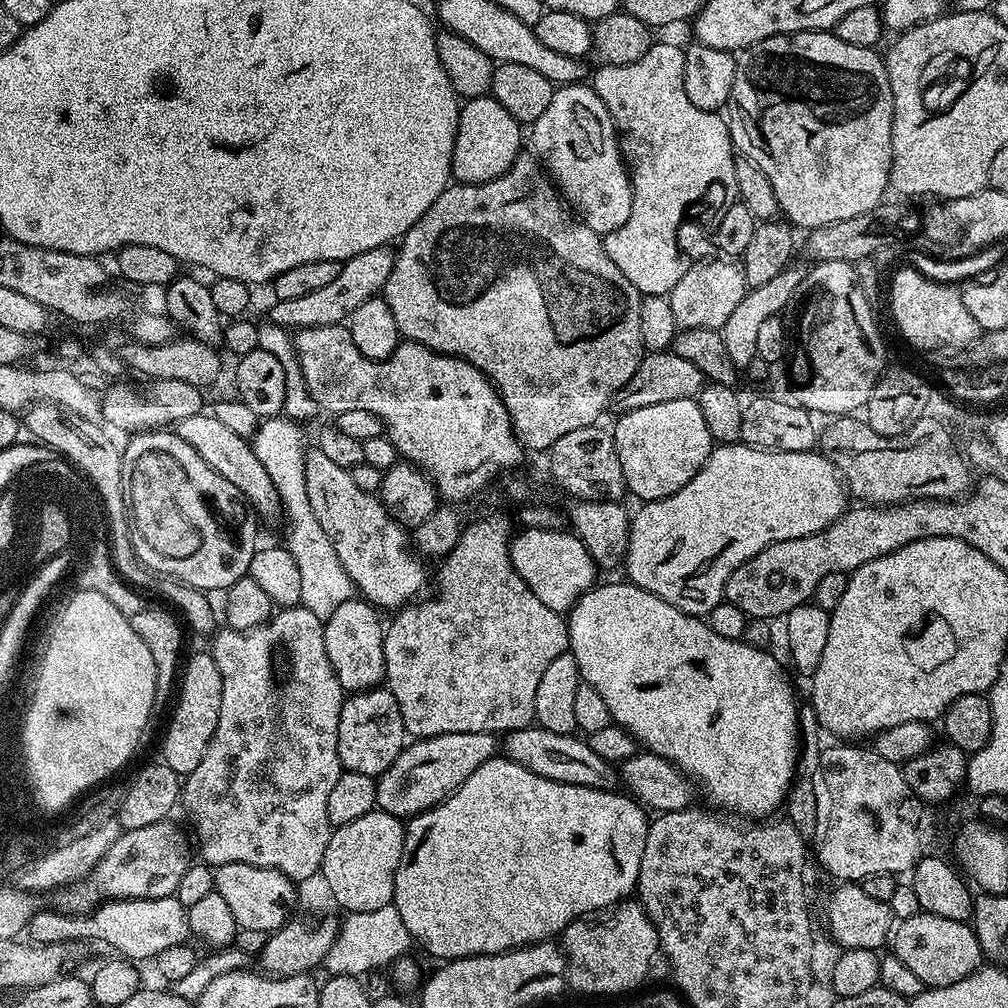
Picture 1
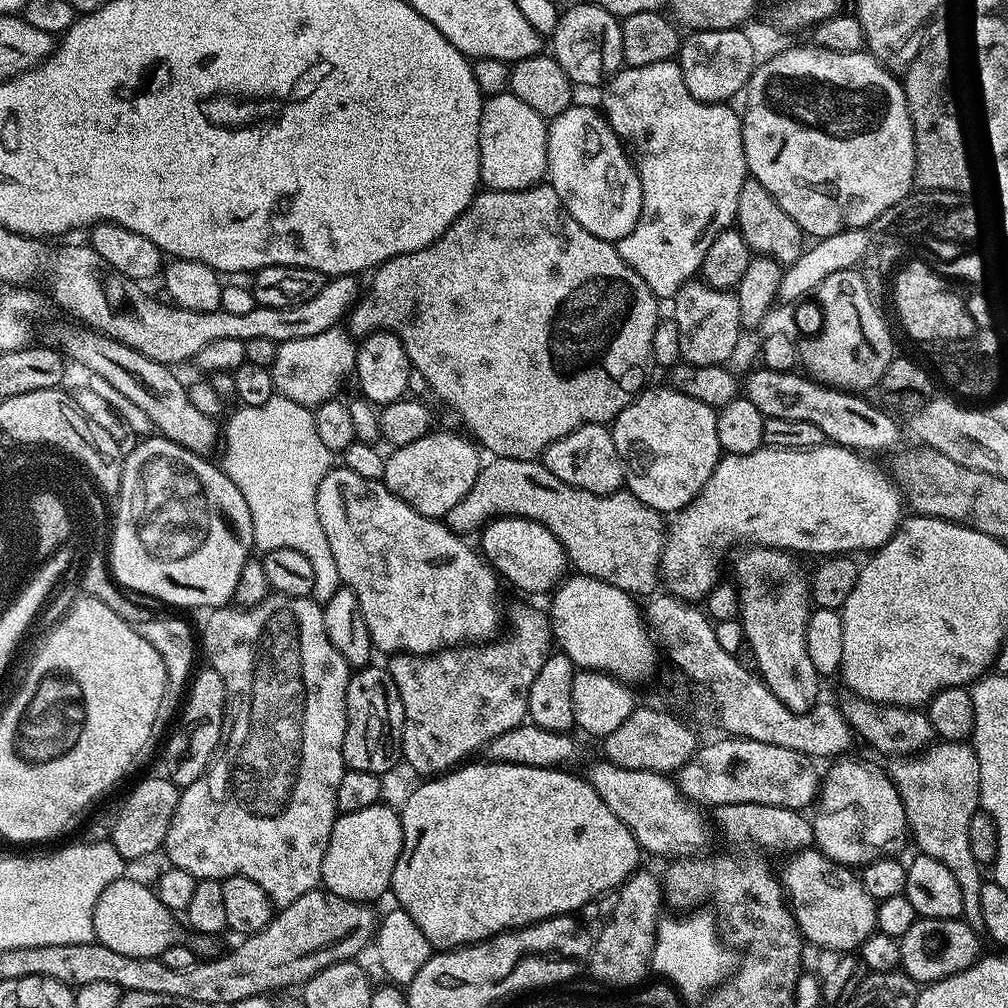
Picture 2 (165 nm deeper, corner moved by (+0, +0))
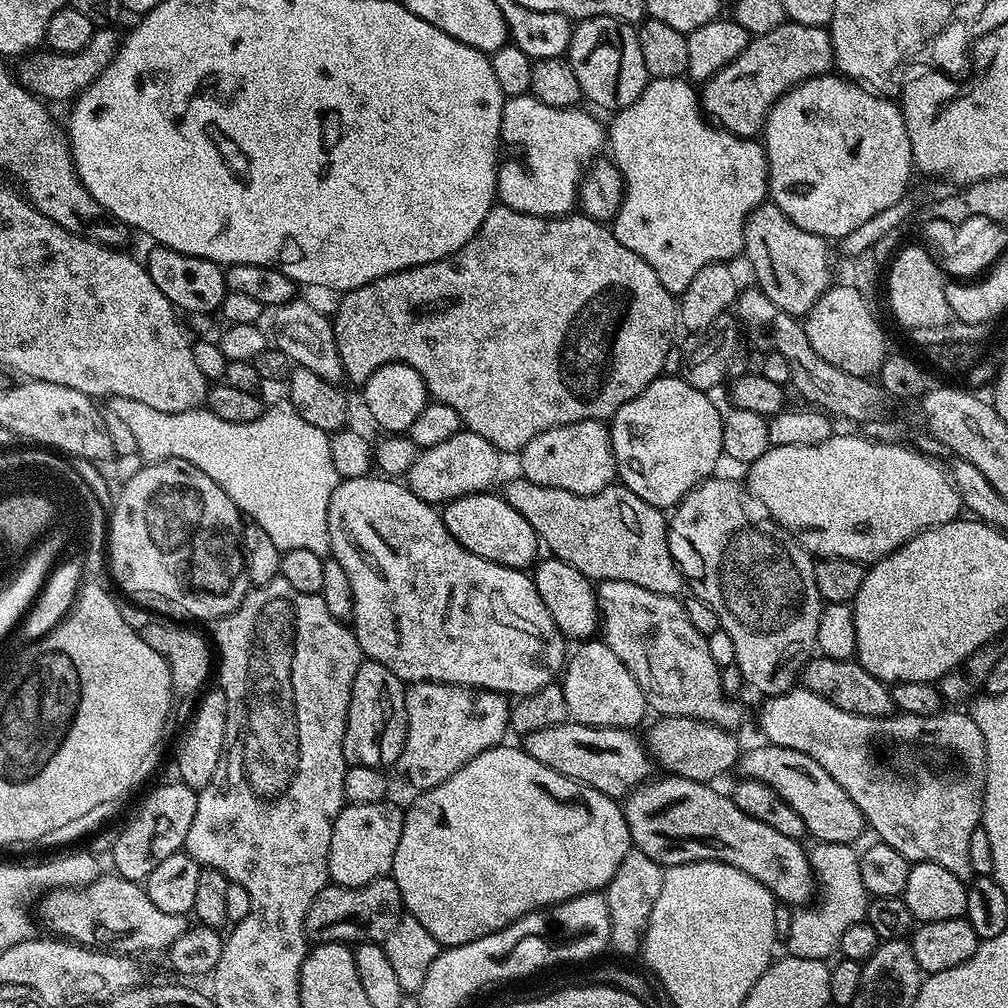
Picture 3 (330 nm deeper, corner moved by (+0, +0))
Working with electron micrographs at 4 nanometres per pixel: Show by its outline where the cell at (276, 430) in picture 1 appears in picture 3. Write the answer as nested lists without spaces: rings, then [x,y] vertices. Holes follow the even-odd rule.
[[[118,396],[111,397],[107,401],[106,408],[114,411],[115,415],[127,425],[127,428],[131,429],[137,447],[136,452],[145,462],[171,459],[184,460],[190,466],[202,470],[202,474],[214,478],[214,482],[218,482],[218,486],[222,486],[222,490],[226,490],[226,494],[230,494],[230,498],[236,503],[241,513],[249,521],[262,526],[262,530],[266,530],[266,534],[270,534],[274,546],[278,546],[281,553],[290,550],[310,550],[310,554],[318,554],[322,557],[329,555],[328,507],[330,506],[330,494],[341,482],[340,475],[334,470],[334,462],[330,462],[330,436],[329,433],[318,430],[318,426],[310,426],[310,422],[306,422],[306,418],[298,415],[287,403],[281,402],[281,404],[274,405],[273,408],[272,405],[265,407],[261,416],[254,418],[254,422],[222,422],[222,418],[218,418],[204,406],[191,408],[185,412],[163,412],[162,410],[154,410],[154,406],[146,406],[146,402],[134,402],[134,398],[120,398]]]

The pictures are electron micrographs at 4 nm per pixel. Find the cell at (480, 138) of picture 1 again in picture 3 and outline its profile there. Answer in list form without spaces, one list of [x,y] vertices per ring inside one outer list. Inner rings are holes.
[[[531,94],[527,96],[510,96],[504,101],[504,109],[502,110],[502,126],[500,127],[500,146],[502,155],[498,161],[496,169],[496,194],[499,203],[506,205],[508,208],[518,210],[522,214],[534,214],[535,216],[566,216],[569,215],[577,207],[578,189],[581,179],[585,175],[586,169],[599,157],[600,151],[606,148],[606,128],[602,123],[599,124],[594,117],[588,112],[583,112],[583,107],[574,108],[555,108],[554,106],[546,106],[546,102],[538,102],[538,98],[534,98]]]

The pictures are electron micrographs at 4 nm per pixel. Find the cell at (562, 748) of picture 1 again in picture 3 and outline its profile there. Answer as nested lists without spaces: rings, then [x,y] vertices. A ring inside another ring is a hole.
[[[671,774],[661,775],[661,780],[657,778],[649,779],[647,782],[629,792],[623,801],[622,807],[624,817],[626,818],[626,826],[628,833],[632,839],[635,851],[646,854],[646,858],[654,858],[654,862],[658,862],[661,866],[671,866],[673,864],[689,864],[690,862],[706,862],[713,860],[714,862],[722,862],[734,866],[738,870],[742,870],[742,874],[750,874],[750,878],[758,878],[758,882],[762,882],[762,886],[766,886],[766,890],[770,890],[777,901],[781,903],[792,904],[794,908],[805,905],[811,901],[814,896],[815,876],[813,874],[812,865],[810,863],[809,853],[807,849],[802,848],[802,844],[794,839],[786,837],[786,834],[778,834],[778,830],[774,830],[774,826],[766,826],[766,822],[758,822],[758,818],[750,818],[750,814],[746,814],[742,810],[738,810],[738,806],[732,801],[731,795],[715,792],[711,783],[699,784],[690,778],[682,778],[681,776],[673,776]]]

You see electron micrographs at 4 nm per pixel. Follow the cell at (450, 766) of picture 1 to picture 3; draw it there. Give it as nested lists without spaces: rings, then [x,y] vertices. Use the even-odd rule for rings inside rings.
[[[569,722],[558,726],[546,726],[546,730],[534,730],[527,733],[523,737],[522,747],[526,754],[530,754],[530,758],[534,758],[534,762],[542,762],[542,766],[550,766],[550,770],[607,796],[624,798],[653,775],[654,761],[648,754],[645,741],[641,737],[639,740],[636,734],[635,731],[626,728],[595,728]]]

